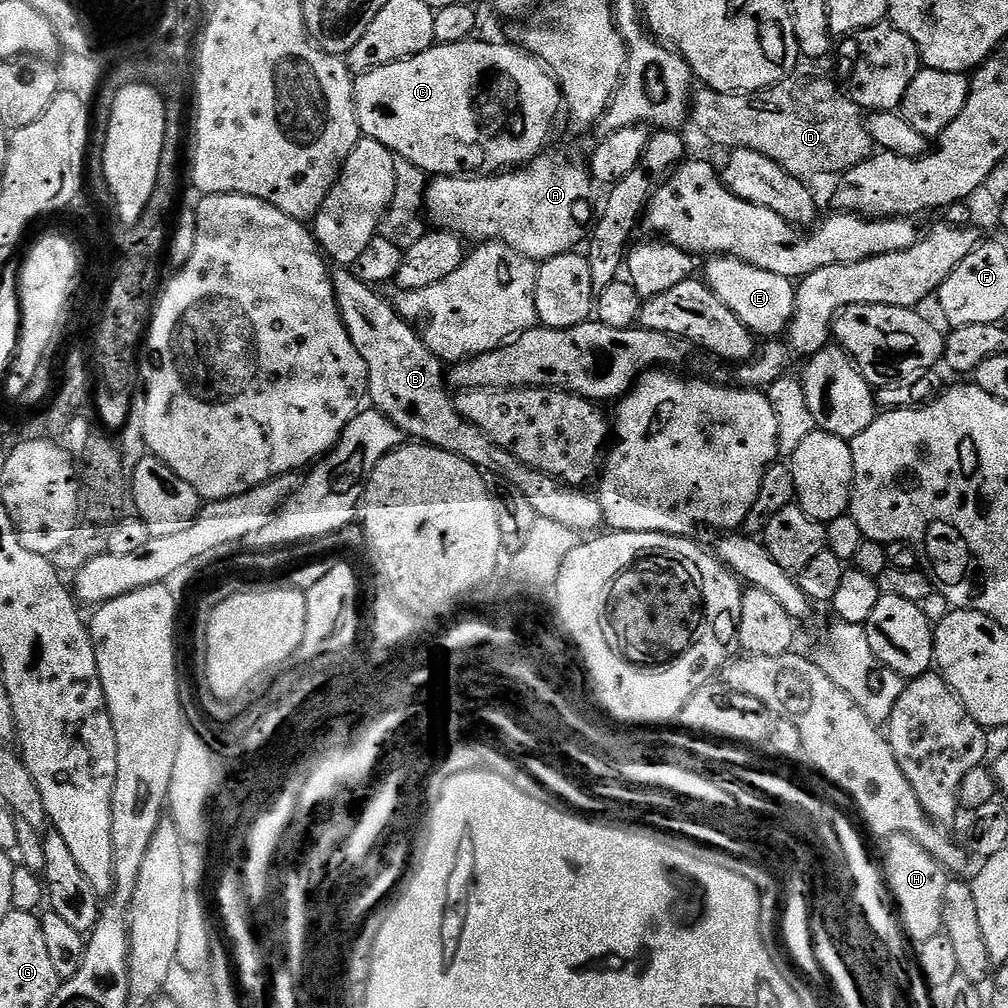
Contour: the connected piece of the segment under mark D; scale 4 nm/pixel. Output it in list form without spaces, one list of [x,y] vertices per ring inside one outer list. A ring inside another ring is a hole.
[[[793,74],[763,88],[761,92],[719,92],[707,86],[695,89],[690,101],[690,120],[712,144],[721,144],[724,150],[745,148],[766,154],[782,170],[794,178],[812,182],[815,176],[832,176],[849,172],[873,155],[874,145],[868,133],[865,113],[852,101],[843,87],[836,88],[832,80],[811,80],[808,76]]]

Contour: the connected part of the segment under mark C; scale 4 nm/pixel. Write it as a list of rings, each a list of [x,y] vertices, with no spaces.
[[[473,38],[463,40],[457,44],[436,44],[411,56],[408,60],[399,60],[386,66],[378,66],[369,72],[359,73],[355,77],[356,86],[356,113],[360,123],[360,131],[369,140],[382,142],[390,151],[404,159],[408,159],[416,167],[427,173],[429,177],[437,176],[464,176],[465,174],[496,174],[501,170],[519,168],[541,155],[544,148],[552,140],[552,131],[556,128],[556,119],[564,108],[564,95],[560,93],[560,85],[549,69],[545,68],[535,56],[524,51],[515,43],[487,44],[487,39]]]

